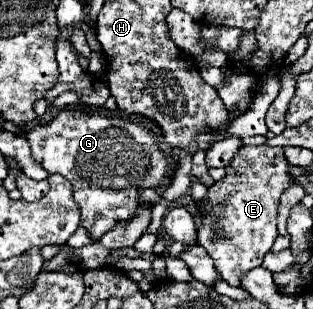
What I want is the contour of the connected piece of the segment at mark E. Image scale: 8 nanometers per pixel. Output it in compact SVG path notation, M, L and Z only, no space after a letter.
M266 143L258 147L242 147L226 167L226 177L208 189L208 197L202 203L208 213L198 229L198 245L206 249L216 271L232 287L240 283L244 273L258 267L264 255L272 249L280 193L294 183L288 169L290 165L284 159L282 147L270 147Z

